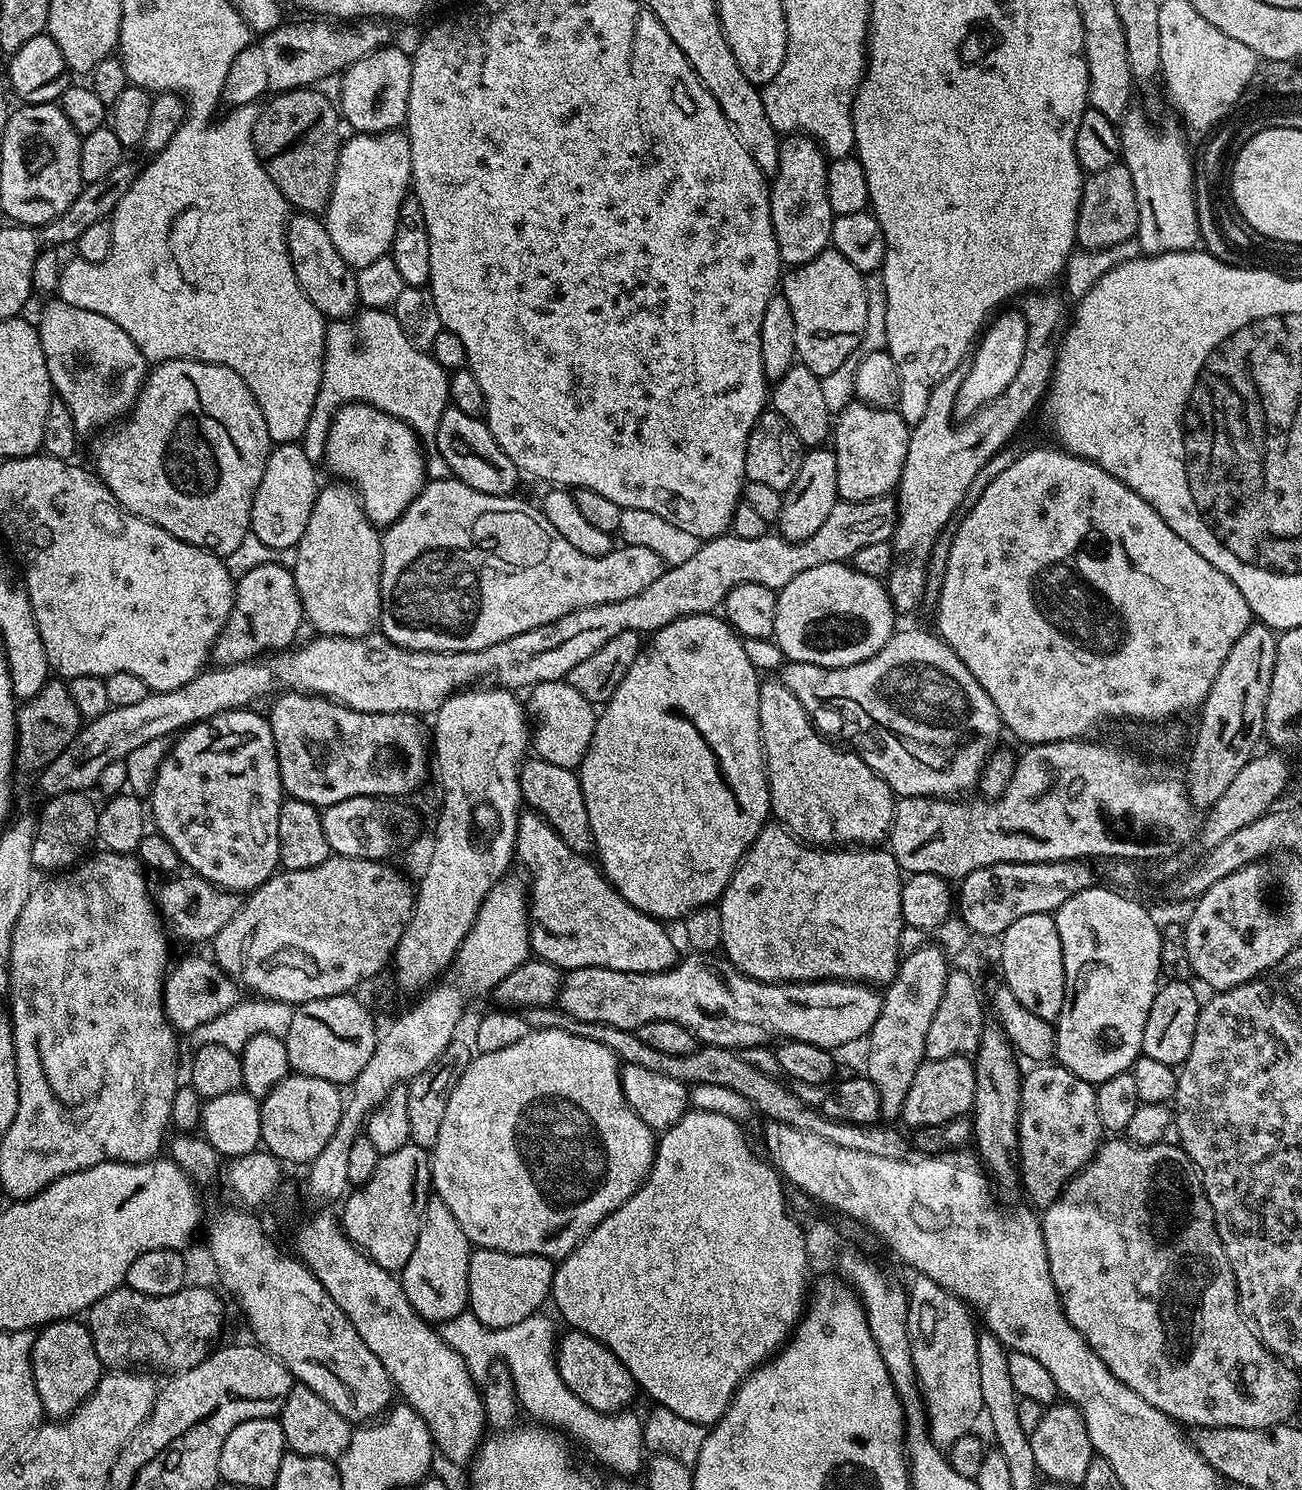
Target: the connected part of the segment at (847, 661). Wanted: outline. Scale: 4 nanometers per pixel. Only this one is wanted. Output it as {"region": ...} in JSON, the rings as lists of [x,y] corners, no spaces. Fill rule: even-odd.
{"region":[[[848,562],[842,564],[823,564],[822,566],[814,566],[814,570],[802,570],[802,574],[798,574],[798,578],[794,578],[786,587],[779,589],[776,597],[774,639],[776,645],[781,648],[789,661],[798,664],[817,664],[818,666],[826,666],[827,668],[854,666],[858,662],[862,662],[866,658],[878,654],[882,650],[882,646],[886,646],[886,642],[891,638],[893,632],[897,631],[898,624],[896,624],[896,619],[898,619],[898,613],[896,609],[892,607],[892,598],[888,594],[887,587],[885,587],[881,581],[862,574]]]}

